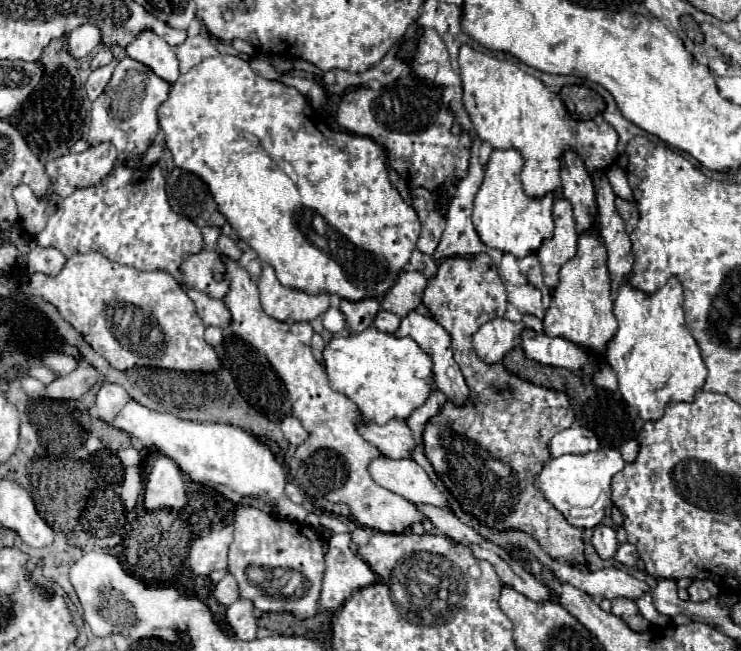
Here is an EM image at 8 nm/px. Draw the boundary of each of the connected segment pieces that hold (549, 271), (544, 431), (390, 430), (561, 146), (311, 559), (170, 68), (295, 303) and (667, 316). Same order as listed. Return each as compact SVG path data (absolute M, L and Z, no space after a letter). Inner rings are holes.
M558 195L554 199L552 213L554 213L554 225L556 225L554 235L546 239L538 249L538 259L544 271L544 283L550 289L554 289L558 283L560 267L576 255L576 239L578 239L570 201Z
M486 253L476 255L472 259L462 257L444 259L438 267L438 273L432 279L428 279L422 303L430 309L432 319L440 323L454 337L456 363L460 365L466 385L470 389L470 397L464 405L454 405L452 401L446 399L440 411L426 423L422 443L424 443L424 455L434 467L434 473L444 483L446 491L460 503L462 511L476 517L480 525L496 531L510 531L510 529L524 531L532 535L552 559L564 559L572 567L584 565L586 557L584 557L582 529L566 523L564 515L558 509L554 509L538 489L538 475L550 461L548 443L558 431L562 431L562 427L554 423L554 389L538 387L530 381L524 381L514 373L510 373L504 365L488 365L480 361L476 353L472 353L472 335L486 321L494 319L496 315L504 315L508 307L506 287L498 275L496 265Z
M392 419L386 425L378 425L374 421L364 421L364 423L358 423L358 433L368 443L372 443L380 453L384 453L392 459L410 457L410 453L414 449L414 439L410 435L410 429L400 419Z
M470 45L460 47L458 63L460 63L462 85L464 85L464 107L472 119L476 135L482 141L492 143L494 149L518 149L522 153L526 163L524 163L520 179L522 179L524 191L530 197L542 197L550 191L560 191L560 157L562 157L564 149L568 149L568 147L582 155L588 171L608 169L616 161L618 135L608 123L596 125L594 121L576 121L568 113L568 109L564 107L562 99L556 93L548 91L540 79L518 69L518 65L514 65L510 61L500 61L500 59L480 53L480 51L474 51Z
M242 509L234 519L234 541L228 553L228 571L236 577L240 585L240 595L250 599L256 609L270 613L270 611L290 611L298 619L308 619L318 613L318 599L324 575L324 549L322 541L318 539L316 531L304 523L290 523L286 519L272 517L260 509ZM290 573L300 573L300 585L294 587L292 581L286 581Z
M150 29L140 31L136 35L136 39L124 51L130 59L136 59L136 61L148 65L158 77L166 79L168 83L174 83L180 75L174 49Z
M264 265L262 277L258 281L260 289L260 301L262 309L284 323L296 323L296 321L312 321L320 315L324 315L330 307L330 295L308 295L306 291L288 289L284 287L272 269L272 265Z
M676 277L658 289L654 295L646 295L634 289L628 279L618 287L614 299L614 317L618 321L616 335L606 343L606 361L616 371L620 393L626 403L638 407L644 421L656 421L664 415L668 403L692 401L702 389L706 379L706 365L700 349L686 329L684 319L684 293Z

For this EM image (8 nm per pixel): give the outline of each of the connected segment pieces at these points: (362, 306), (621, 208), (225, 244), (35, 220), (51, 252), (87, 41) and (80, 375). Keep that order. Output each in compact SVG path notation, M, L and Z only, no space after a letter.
M366 297L360 301L340 299L340 311L346 315L350 331L360 333L372 325L374 315L380 311L380 303L376 297Z
M616 199L616 211L624 219L626 231L632 233L634 227L636 227L636 221L638 221L638 207L636 207L636 203L634 201L624 201L624 199Z
M220 235L216 247L218 247L218 251L220 251L222 255L226 255L226 257L230 257L230 259L240 259L240 257L242 257L242 251L238 249L238 245L236 245L230 237L226 237L226 235Z
M20 185L14 189L14 199L18 203L18 213L20 213L20 225L28 235L36 235L42 231L46 225L46 215L44 215L44 203L34 197L34 193L26 187Z
M36 247L26 255L24 269L26 273L44 273L44 275L56 275L66 263L66 257L54 249L54 247Z
M92 23L80 25L68 33L68 43L70 43L70 53L76 59L82 59L90 55L98 45L102 45L102 31Z
M80 365L70 375L52 381L46 387L46 395L52 399L78 399L98 381L98 377L100 373L92 365Z

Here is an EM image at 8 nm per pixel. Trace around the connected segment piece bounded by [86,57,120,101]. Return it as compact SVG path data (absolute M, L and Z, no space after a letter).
M114 57L112 63L108 63L108 65L100 67L100 69L94 69L94 71L90 73L90 77L88 77L88 81L86 81L86 91L88 91L90 101L94 101L94 99L104 91L104 87L108 85L108 81L110 81L110 77L112 77L112 73L114 73L114 69L116 69L118 63L120 63L120 59Z

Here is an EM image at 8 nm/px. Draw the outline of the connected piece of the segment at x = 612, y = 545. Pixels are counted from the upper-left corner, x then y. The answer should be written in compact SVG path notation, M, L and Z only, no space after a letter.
M598 525L594 527L594 535L592 535L592 545L598 551L598 555L602 559L612 559L616 549L618 549L618 539L616 539L616 531L608 525Z

